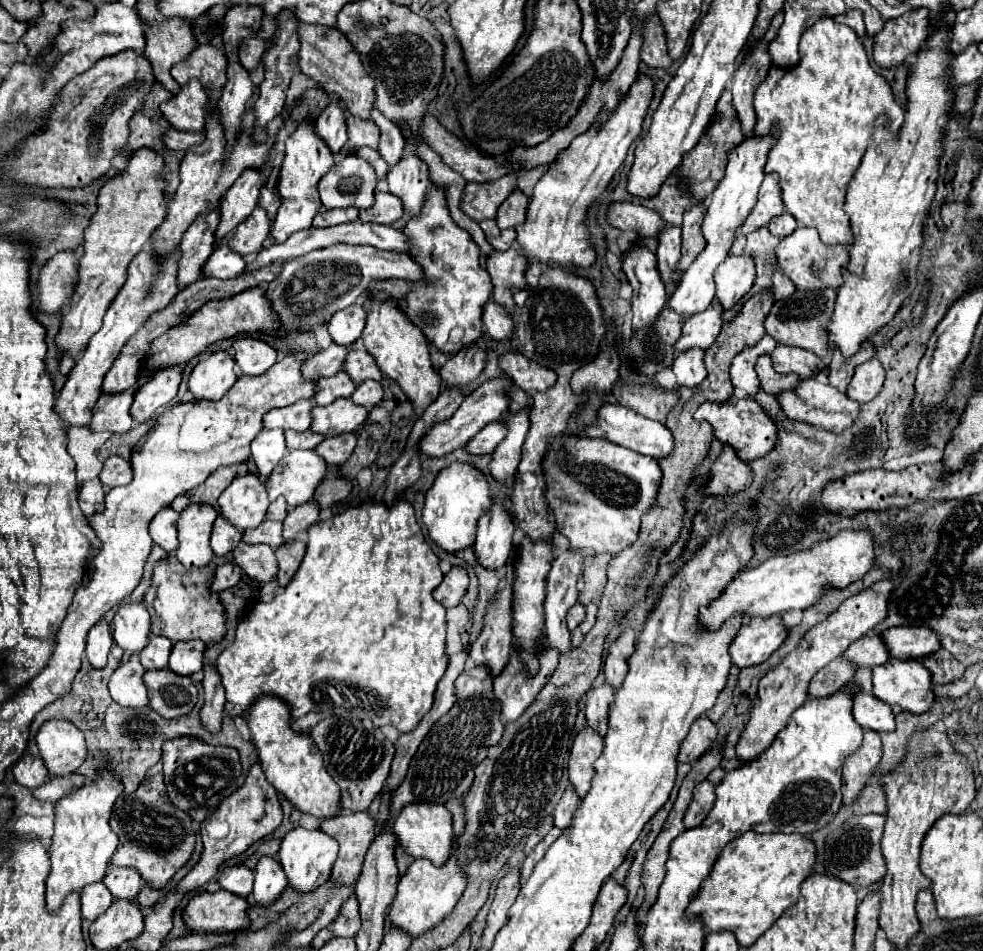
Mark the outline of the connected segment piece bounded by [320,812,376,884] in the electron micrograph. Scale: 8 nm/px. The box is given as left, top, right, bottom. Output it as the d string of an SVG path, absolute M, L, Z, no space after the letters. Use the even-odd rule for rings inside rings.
M370 812L348 814L338 818L326 818L320 822L320 830L338 840L340 852L332 868L332 878L342 884L352 884L360 876L364 854L376 836L376 820Z

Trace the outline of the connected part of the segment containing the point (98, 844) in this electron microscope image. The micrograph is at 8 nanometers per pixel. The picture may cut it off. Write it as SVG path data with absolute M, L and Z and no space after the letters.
M102 768L100 778L92 780L90 784L82 786L56 804L56 828L50 846L52 870L46 880L46 910L50 914L64 904L64 898L68 894L82 892L86 884L102 882L106 870L110 868L112 854L118 846L116 832L110 830L108 818L120 792L122 784L118 782L118 778L112 776L108 768Z

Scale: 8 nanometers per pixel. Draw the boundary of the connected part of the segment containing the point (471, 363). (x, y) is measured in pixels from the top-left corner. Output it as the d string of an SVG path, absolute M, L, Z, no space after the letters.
M472 344L462 348L458 354L454 354L438 370L438 374L446 384L462 388L464 384L470 384L480 376L484 362L486 362L486 352L478 344Z

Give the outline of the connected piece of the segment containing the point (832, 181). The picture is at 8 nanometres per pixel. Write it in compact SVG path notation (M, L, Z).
M832 18L818 20L808 28L800 40L800 60L788 68L772 66L768 78L758 86L756 98L756 134L766 134L772 124L780 126L780 140L768 152L766 172L778 172L782 200L786 212L790 212L800 226L814 226L824 244L836 246L842 244L848 250L852 248L852 230L848 216L844 212L844 196L850 180L854 178L862 156L872 140L874 124L880 116L886 118L890 134L898 132L904 122L904 108L894 100L892 88L888 82L876 74L870 66L862 40L856 32L844 24L836 24Z

